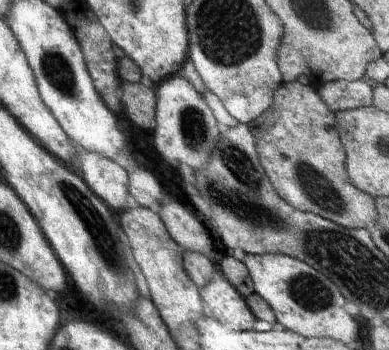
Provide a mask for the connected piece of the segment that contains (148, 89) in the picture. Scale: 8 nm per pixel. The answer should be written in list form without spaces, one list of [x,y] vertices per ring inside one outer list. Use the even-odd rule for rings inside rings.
[[[121,82],[124,117],[140,129],[156,128],[154,87],[148,82]]]

